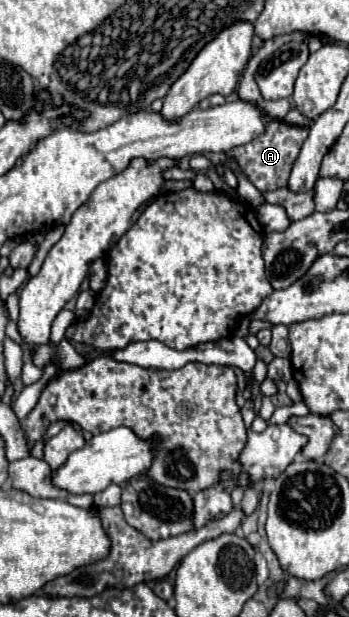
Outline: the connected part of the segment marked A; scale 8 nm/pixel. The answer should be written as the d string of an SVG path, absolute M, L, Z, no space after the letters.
M273 119L265 125L265 131L255 137L251 143L235 147L227 151L227 159L233 159L241 171L243 177L247 177L259 191L277 191L281 187L287 187L289 173L293 169L293 163L301 151L303 141L309 135L309 127L299 127L299 125L289 125L281 119Z

